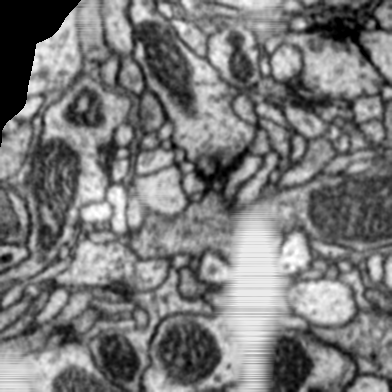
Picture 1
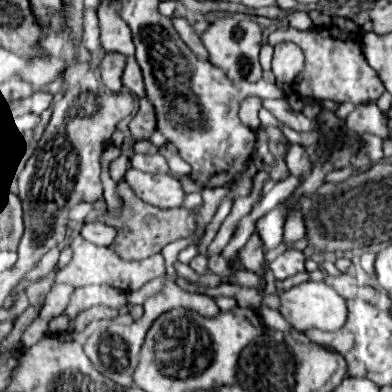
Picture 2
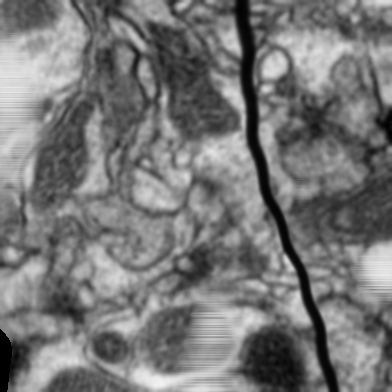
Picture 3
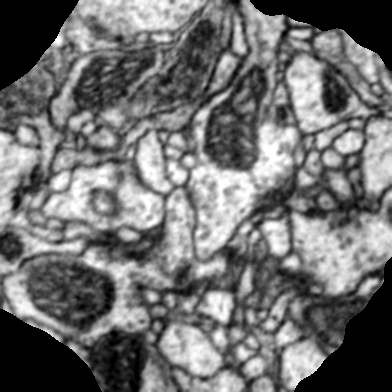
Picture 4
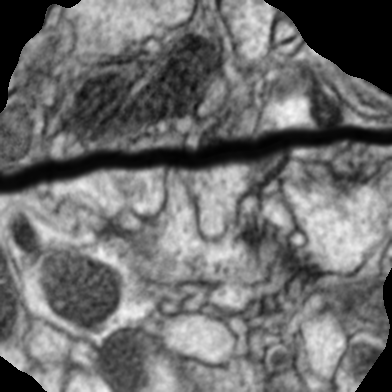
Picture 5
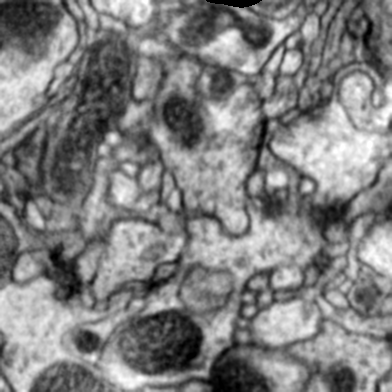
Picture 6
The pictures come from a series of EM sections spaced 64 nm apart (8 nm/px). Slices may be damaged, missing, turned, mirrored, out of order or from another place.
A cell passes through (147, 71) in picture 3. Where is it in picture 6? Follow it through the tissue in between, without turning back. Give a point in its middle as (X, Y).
(147, 80)

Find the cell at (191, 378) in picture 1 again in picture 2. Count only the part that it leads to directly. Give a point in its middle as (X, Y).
(185, 351)

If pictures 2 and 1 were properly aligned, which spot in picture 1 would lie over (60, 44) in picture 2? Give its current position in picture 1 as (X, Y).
(55, 46)

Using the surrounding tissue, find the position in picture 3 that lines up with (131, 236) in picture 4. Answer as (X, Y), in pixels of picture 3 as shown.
(181, 262)

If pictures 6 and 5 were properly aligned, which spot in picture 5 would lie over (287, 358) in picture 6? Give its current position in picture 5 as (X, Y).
(172, 367)

